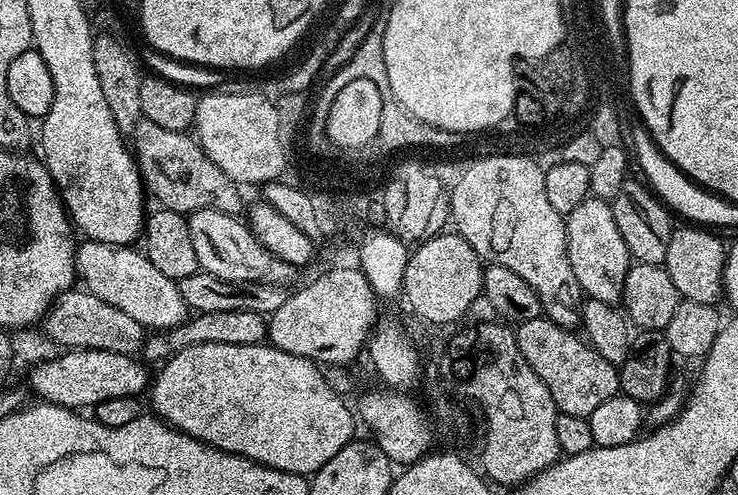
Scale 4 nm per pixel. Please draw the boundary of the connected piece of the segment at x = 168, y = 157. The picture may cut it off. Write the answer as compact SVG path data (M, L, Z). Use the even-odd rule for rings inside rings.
M142 118L136 123L132 139L136 142L136 144L134 143L134 155L145 189L150 193L151 199L153 196L157 200L155 203L159 207L185 214L197 212L203 208L216 208L231 216L236 216L239 213L241 189L236 181L228 177L218 166L214 166L212 159L204 153L204 149L187 131L175 132L158 126L158 122L150 122Z

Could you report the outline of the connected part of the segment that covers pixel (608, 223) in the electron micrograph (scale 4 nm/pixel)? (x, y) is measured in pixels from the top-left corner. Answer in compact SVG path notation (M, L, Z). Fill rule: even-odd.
M589 195L582 206L567 213L566 238L570 266L574 270L574 278L578 278L581 293L598 302L619 305L624 294L630 257L626 242L622 242L622 234L618 234L618 222L614 222L611 203Z

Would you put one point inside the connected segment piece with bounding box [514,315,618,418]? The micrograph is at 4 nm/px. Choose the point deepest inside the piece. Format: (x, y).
(579, 379)

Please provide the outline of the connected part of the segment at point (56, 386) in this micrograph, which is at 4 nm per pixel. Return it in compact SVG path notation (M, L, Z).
M64 350L55 359L35 365L27 373L26 384L41 401L73 410L92 410L98 402L106 402L106 398L139 397L140 391L149 387L149 369L136 359L135 355L114 354L110 350Z

